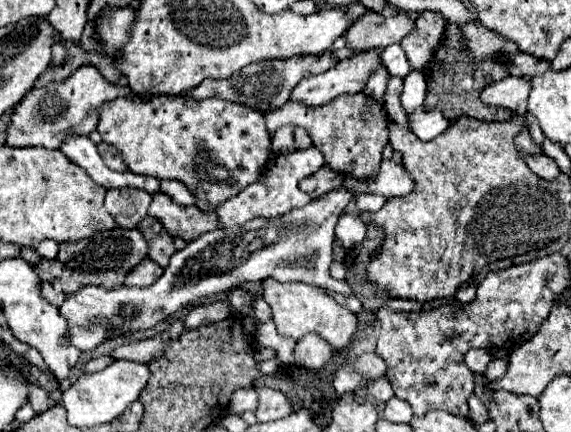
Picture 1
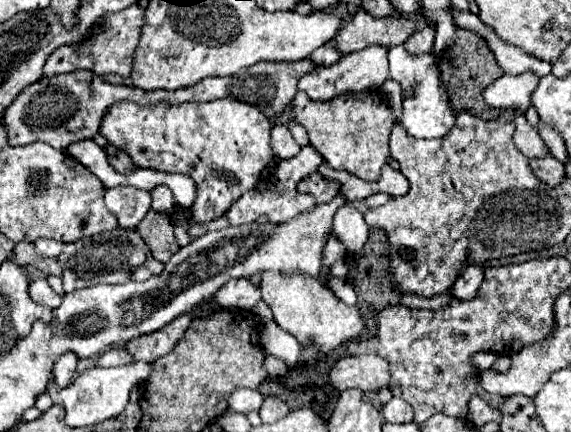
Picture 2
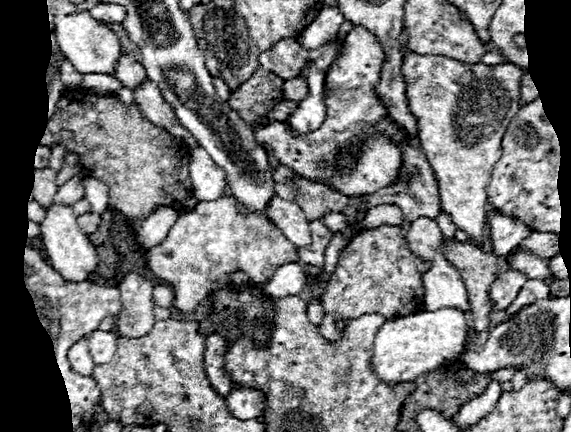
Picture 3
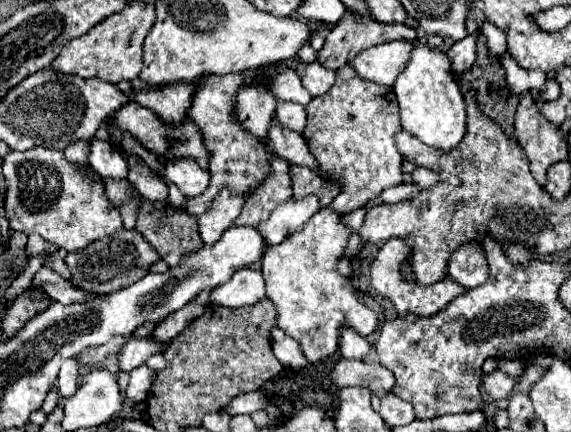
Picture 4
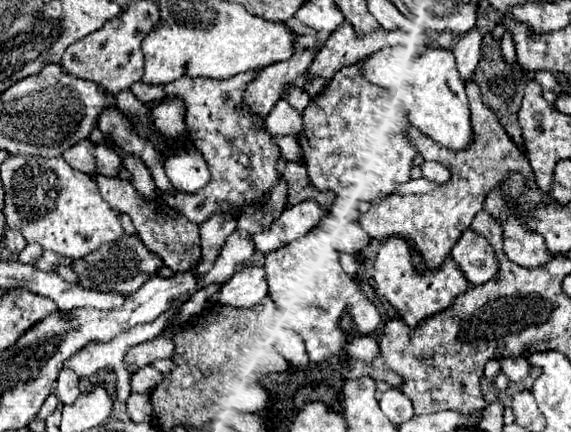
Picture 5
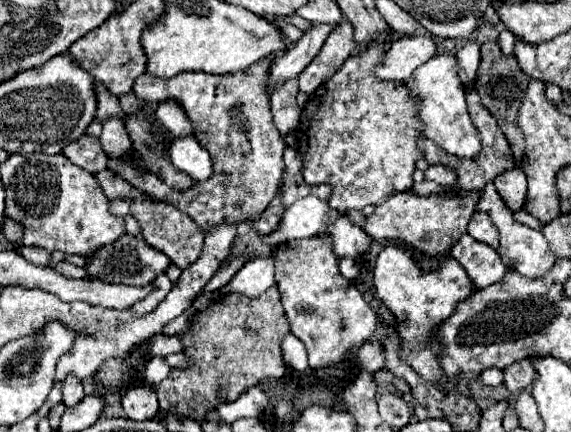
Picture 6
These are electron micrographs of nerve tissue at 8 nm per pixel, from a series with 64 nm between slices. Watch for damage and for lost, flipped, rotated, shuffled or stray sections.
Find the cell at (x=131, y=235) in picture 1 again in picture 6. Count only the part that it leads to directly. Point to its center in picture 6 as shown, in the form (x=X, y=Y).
(x=130, y=261)

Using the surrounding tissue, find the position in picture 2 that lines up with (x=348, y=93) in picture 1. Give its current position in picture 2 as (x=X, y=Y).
(x=348, y=93)

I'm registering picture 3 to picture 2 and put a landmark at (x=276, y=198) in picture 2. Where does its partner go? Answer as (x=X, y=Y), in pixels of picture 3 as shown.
(x=302, y=205)

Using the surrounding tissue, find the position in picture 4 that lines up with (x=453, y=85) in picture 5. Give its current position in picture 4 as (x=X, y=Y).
(x=451, y=89)

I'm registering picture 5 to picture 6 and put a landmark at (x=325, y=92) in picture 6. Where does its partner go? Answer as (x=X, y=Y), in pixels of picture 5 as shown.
(x=323, y=96)

